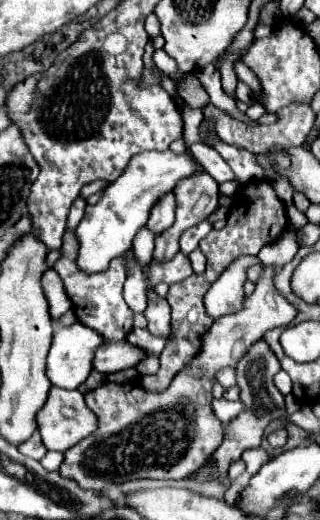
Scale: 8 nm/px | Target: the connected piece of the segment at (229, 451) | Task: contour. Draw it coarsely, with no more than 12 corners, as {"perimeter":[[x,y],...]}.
{"perimeter":[[264,339],[236,365],[246,409],[224,427],[216,465],[202,481],[226,479],[232,461],[260,447],[286,415],[274,387],[280,363]]}

